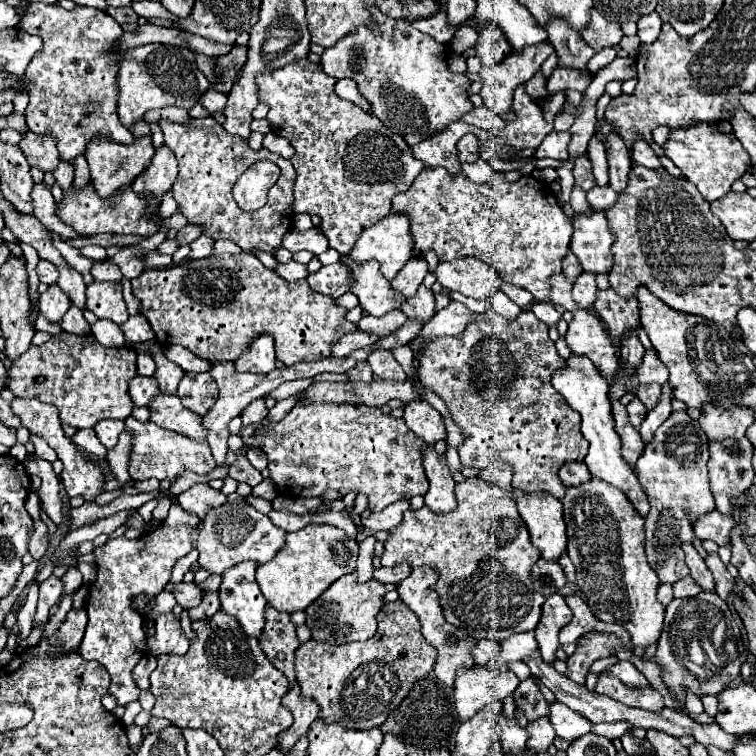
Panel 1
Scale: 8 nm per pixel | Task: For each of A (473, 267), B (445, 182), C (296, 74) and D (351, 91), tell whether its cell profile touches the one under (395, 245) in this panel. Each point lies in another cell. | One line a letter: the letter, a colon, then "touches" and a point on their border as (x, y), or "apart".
A: apart
B: touches (409, 228)
C: touches (365, 229)
D: apart

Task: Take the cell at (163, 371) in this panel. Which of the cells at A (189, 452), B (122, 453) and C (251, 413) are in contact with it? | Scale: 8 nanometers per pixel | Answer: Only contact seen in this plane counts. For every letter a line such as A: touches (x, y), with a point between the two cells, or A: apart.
A: apart
B: apart
C: apart

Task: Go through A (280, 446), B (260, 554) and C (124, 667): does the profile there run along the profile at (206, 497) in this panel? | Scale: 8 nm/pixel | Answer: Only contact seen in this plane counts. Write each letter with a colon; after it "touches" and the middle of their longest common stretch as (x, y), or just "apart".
A: apart
B: touches (212, 508)
C: touches (189, 510)

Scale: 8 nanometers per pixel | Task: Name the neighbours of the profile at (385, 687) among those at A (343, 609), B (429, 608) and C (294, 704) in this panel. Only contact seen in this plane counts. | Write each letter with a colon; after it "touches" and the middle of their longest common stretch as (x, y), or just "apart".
A: touches (353, 640)
B: touches (421, 632)
C: touches (309, 697)

